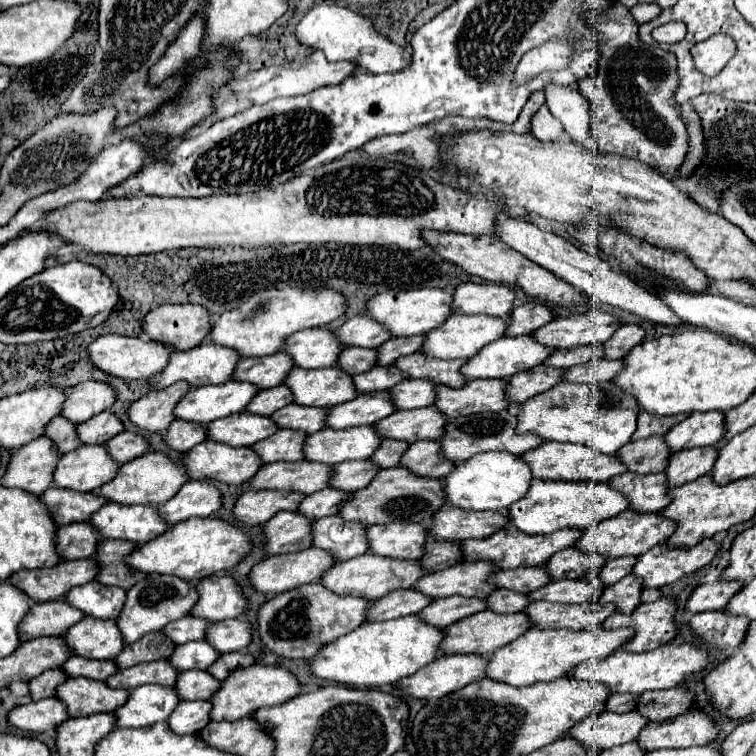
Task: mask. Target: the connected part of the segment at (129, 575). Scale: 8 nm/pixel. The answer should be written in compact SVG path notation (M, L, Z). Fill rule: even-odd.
M103 540L99 544L99 552L95 556L99 562L97 582L107 584L107 586L121 586L121 588L129 590L131 586L135 586L137 582L147 578L145 572L137 572L137 570L129 568L125 562L125 558L135 548L139 548L139 546L129 540Z

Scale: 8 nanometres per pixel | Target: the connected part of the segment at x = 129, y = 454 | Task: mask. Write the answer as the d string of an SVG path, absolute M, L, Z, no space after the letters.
M121 432L119 436L111 438L107 442L107 448L111 452L111 456L115 460L119 460L119 464L125 464L133 458L139 458L143 454L149 452L149 442L135 432Z

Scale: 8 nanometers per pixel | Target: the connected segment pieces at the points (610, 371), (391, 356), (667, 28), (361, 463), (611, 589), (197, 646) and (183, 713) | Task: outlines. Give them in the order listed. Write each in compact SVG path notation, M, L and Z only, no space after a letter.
M599 358L599 362L579 364L579 368L569 368L565 372L565 380L569 382L583 382L583 384L600 384L609 382L623 369L622 359L606 360Z
M411 336L411 338L391 338L385 344L379 346L379 364L387 366L387 364L395 364L395 360L399 356L407 356L407 354L415 354L419 352L419 348L423 346L425 336Z
M669 22L655 28L653 38L657 40L657 44L675 44L675 42L681 42L685 34L687 34L687 26L683 22Z
M369 458L343 462L335 466L335 476L331 480L331 486L345 492L355 492L359 488L365 488L379 474L379 470L381 468Z
M629 574L623 580L619 580L617 584L607 586L599 602L601 604L615 602L617 612L631 614L641 604L641 590L643 590L643 578Z
M199 640L199 642L187 642L175 648L173 656L169 658L171 664L175 664L175 668L181 670L205 670L209 668L221 654L207 642L207 640Z
M195 700L183 702L175 712L169 716L169 726L175 734L195 734L201 732L209 724L209 712L213 704L211 700Z

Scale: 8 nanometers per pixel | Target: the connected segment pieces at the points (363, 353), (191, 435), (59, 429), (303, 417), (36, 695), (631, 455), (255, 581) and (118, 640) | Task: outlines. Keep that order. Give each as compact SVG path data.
M347 348L337 362L339 368L351 372L353 376L359 372L367 372L377 366L377 350L375 348Z
M175 420L169 426L169 434L167 434L167 444L175 450L187 452L193 446L201 444L207 440L207 424L199 424L199 422L187 422L187 420Z
M57 416L55 420L51 420L51 424L47 424L47 432L45 432L57 446L57 450L61 454L67 454L71 450L77 450L81 446L81 440L77 436L77 424Z
M289 404L287 408L275 412L271 418L279 424L279 428L295 428L313 434L327 426L327 416L329 416L329 408Z
M47 670L43 674L39 674L35 680L29 682L31 688L31 698L33 700L41 700L41 698L49 698L55 696L55 690L59 684L63 684L69 676L63 670Z
M651 436L625 444L619 450L619 458L627 464L627 470L635 474L663 472L671 458L671 448L665 442L665 436Z
M307 548L301 552L293 552L293 554L279 554L279 556L269 556L267 560L259 562L253 566L249 580L251 584L259 590L265 592L267 596L275 596L279 592L287 592L293 588L299 588L301 584L309 584L319 580L327 570L331 570L335 566L335 560L331 558L331 552L325 552L321 548Z
M85 616L79 624L71 626L63 638L77 656L95 660L113 660L125 648L117 620Z

